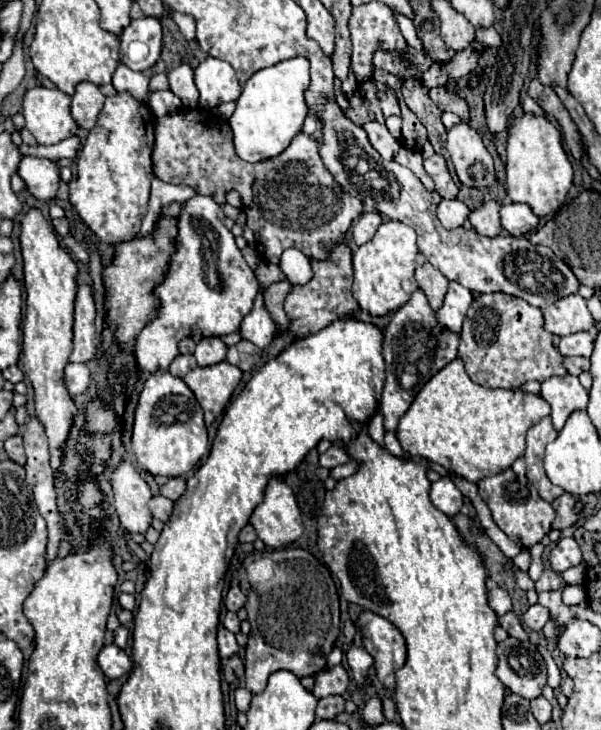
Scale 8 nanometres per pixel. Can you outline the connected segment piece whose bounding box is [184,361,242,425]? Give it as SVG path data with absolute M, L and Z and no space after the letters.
M226 361L208 367L196 367L186 373L184 383L192 389L200 407L204 409L206 425L210 425L224 411L240 379L242 371Z

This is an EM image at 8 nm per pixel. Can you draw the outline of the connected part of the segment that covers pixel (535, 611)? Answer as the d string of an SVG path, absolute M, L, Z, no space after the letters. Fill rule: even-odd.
M532 605L526 613L524 613L524 623L534 629L534 631L542 631L544 623L550 619L550 611L546 611L546 607L542 605Z

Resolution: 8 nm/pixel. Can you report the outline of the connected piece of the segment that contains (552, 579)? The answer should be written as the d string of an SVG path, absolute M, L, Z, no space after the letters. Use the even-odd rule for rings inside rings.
M544 569L540 579L536 581L536 591L552 591L552 589L560 589L560 587L564 587L564 581L552 569Z

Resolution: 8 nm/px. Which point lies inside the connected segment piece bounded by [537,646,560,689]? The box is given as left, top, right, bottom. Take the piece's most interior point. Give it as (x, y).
(553, 672)

